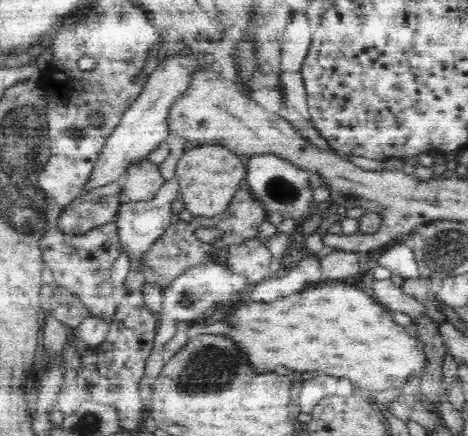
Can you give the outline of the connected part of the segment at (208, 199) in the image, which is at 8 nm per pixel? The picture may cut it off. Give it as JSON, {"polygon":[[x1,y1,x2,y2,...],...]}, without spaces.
{"polygon":[[192,144,187,145,180,156,174,177,179,184,180,199,193,217,214,217,230,208,246,173,245,159,226,147,219,144]]}

